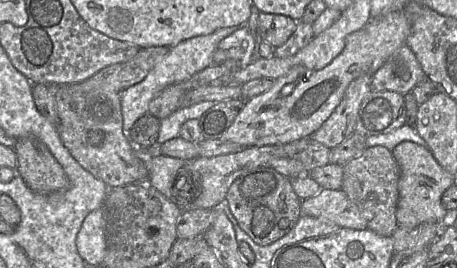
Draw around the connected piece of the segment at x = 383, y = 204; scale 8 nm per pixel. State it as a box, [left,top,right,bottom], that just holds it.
[341,146,400,237]

